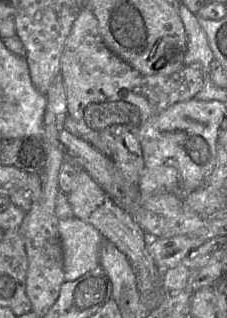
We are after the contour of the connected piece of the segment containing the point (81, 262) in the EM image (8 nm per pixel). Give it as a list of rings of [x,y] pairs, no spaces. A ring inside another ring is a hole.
[[[74,216],[59,220],[58,229],[66,281],[74,281],[100,264],[103,236],[93,225]]]

